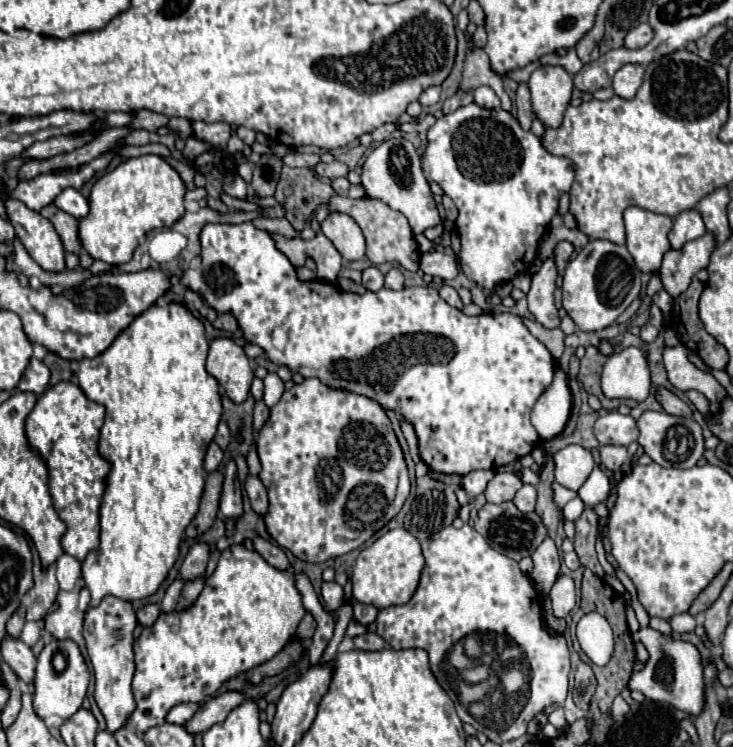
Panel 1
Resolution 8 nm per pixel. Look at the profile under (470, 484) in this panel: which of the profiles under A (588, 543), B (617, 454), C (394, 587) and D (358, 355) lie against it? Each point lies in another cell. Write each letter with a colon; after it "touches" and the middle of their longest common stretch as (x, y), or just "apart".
A: apart
B: apart
C: apart
D: touches (478, 469)

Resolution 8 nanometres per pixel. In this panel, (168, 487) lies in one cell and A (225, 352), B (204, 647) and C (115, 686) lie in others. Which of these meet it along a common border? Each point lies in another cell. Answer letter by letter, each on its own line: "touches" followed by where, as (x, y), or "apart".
A: touches (208, 371)
B: apart
C: touches (115, 597)

